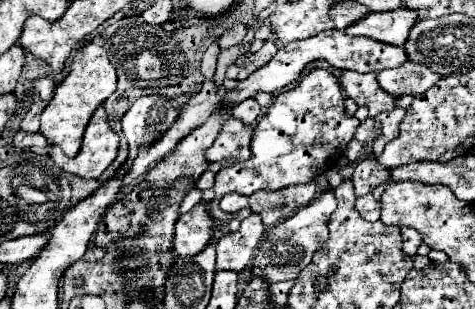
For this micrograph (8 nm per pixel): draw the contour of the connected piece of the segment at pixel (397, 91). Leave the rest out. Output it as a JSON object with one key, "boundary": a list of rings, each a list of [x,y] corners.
{"boundary":[[[407,60],[405,64],[401,64],[397,68],[381,70],[377,74],[377,80],[379,80],[379,86],[393,96],[401,96],[401,94],[417,96],[417,94],[429,90],[439,80],[439,74],[431,72],[423,64],[415,64],[415,62]]]}

